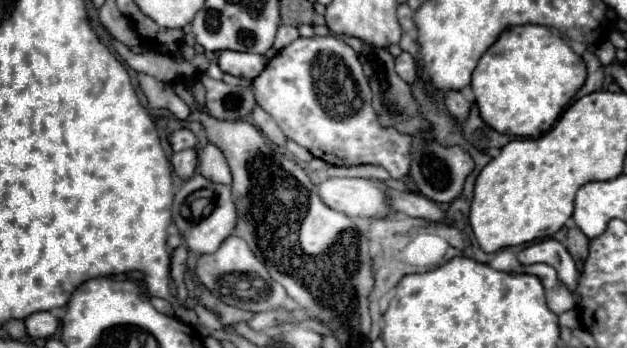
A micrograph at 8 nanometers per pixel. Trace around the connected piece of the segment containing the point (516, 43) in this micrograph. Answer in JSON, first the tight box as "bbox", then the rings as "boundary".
{"bbox":[472,24,586,138],"boundary":[[[538,24],[514,26],[486,50],[472,74],[472,90],[482,120],[508,136],[538,138],[557,122],[586,80],[584,60],[554,30]]]}

